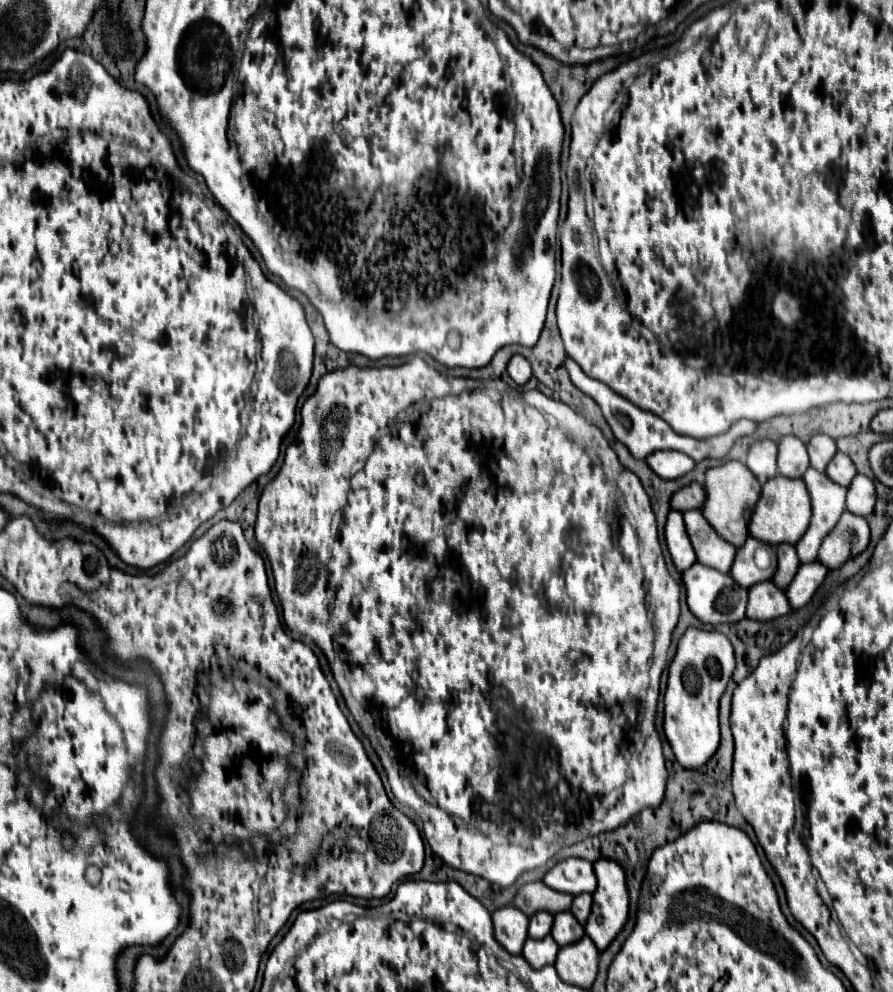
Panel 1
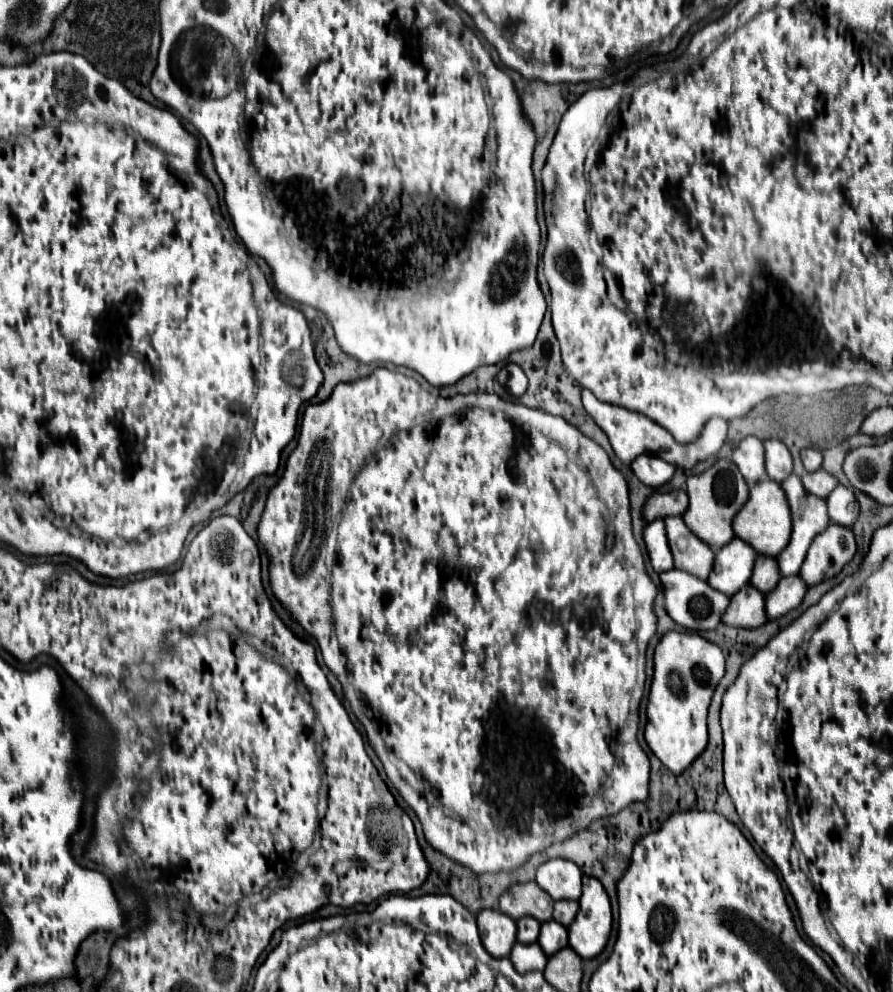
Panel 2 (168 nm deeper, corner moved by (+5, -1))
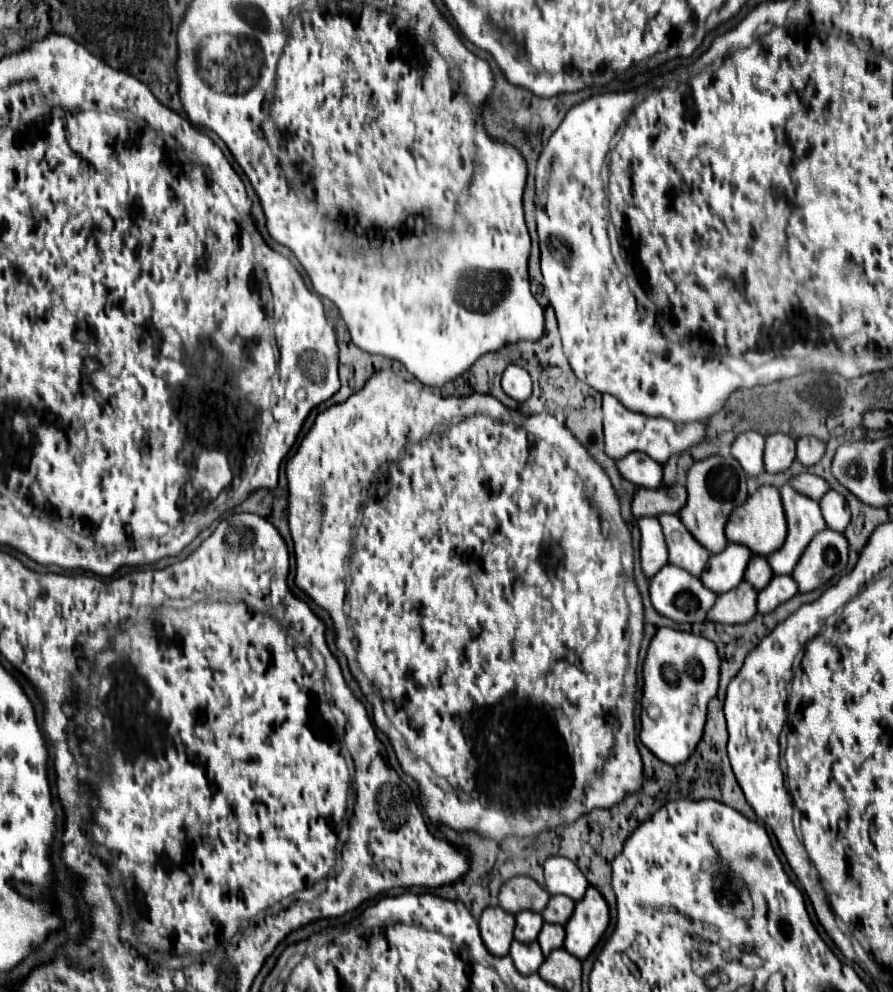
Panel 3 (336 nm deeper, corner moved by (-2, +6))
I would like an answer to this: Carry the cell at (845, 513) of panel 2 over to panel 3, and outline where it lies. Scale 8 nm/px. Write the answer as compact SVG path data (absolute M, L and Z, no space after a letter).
M830 490L820 500L820 506L822 506L826 526L836 532L844 532L846 526L850 524L850 508L846 506L844 496L836 490Z

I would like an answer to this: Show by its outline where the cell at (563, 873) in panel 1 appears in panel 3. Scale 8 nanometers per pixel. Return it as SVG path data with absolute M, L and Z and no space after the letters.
M552 856L544 864L546 890L554 894L570 896L572 900L580 900L588 888L588 880L582 870L564 856Z

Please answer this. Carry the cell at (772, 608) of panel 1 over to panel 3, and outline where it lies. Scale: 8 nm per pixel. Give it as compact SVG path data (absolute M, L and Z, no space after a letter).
M742 582L740 586L718 598L718 602L708 614L708 620L724 624L742 624L750 622L750 618L754 618L756 614L758 614L758 592L748 582Z

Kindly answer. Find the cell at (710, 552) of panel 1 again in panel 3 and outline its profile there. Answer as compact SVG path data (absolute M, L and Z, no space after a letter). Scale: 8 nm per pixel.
M676 514L658 516L668 544L670 564L682 566L686 572L700 576L710 560L710 552L686 530L682 520Z

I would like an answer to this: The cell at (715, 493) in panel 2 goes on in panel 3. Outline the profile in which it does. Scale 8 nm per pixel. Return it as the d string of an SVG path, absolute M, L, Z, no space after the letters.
M710 456L706 460L696 462L688 470L688 480L686 480L686 490L688 490L688 502L680 510L680 518L688 532L702 544L706 546L712 554L718 554L728 546L724 528L728 522L730 512L746 502L748 490L746 490L746 472L742 470L740 462L732 456L722 458L722 456Z

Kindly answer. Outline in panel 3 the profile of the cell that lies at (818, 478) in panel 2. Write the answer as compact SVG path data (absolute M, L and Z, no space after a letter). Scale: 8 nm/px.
M802 472L800 476L792 478L790 484L792 484L798 492L806 494L806 496L812 498L812 500L820 500L820 498L830 490L830 484L828 484L824 478L812 474L812 472Z

